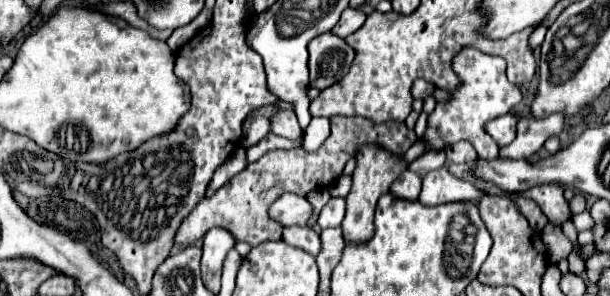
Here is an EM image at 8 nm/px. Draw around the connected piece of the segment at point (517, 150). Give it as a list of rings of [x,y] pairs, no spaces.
[[[552,113],[546,119],[520,119],[518,135],[512,145],[500,149],[500,157],[514,159],[530,159],[550,135],[558,135],[562,131],[564,117],[560,113]]]

